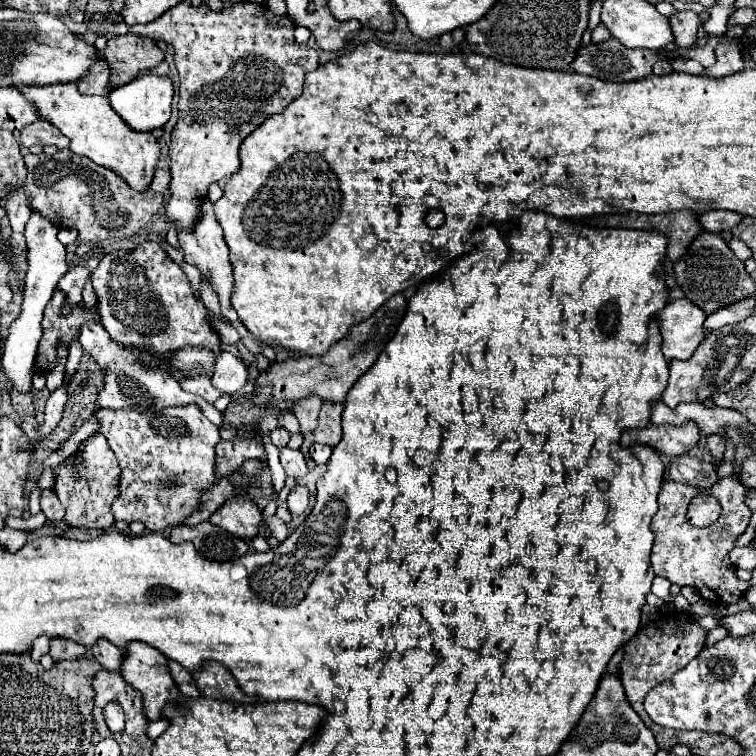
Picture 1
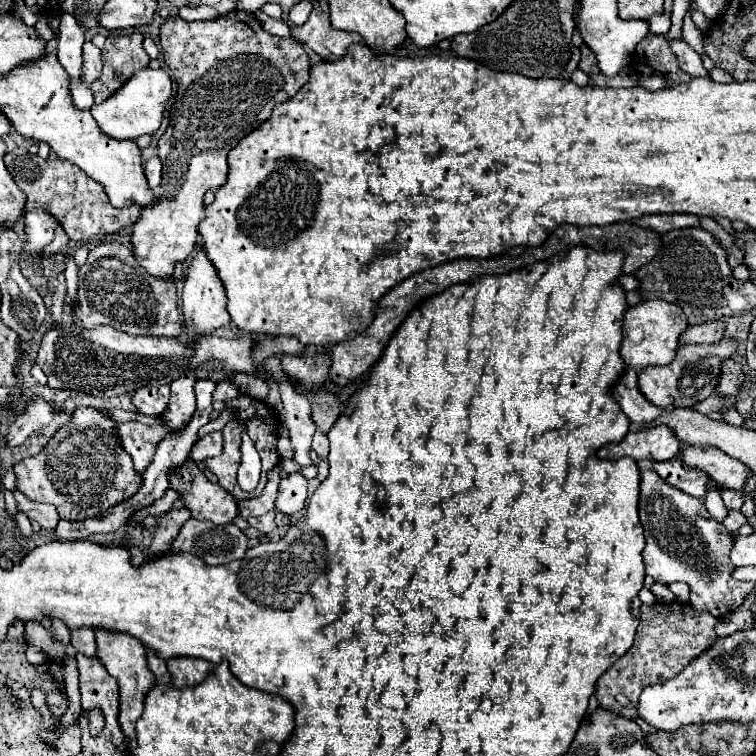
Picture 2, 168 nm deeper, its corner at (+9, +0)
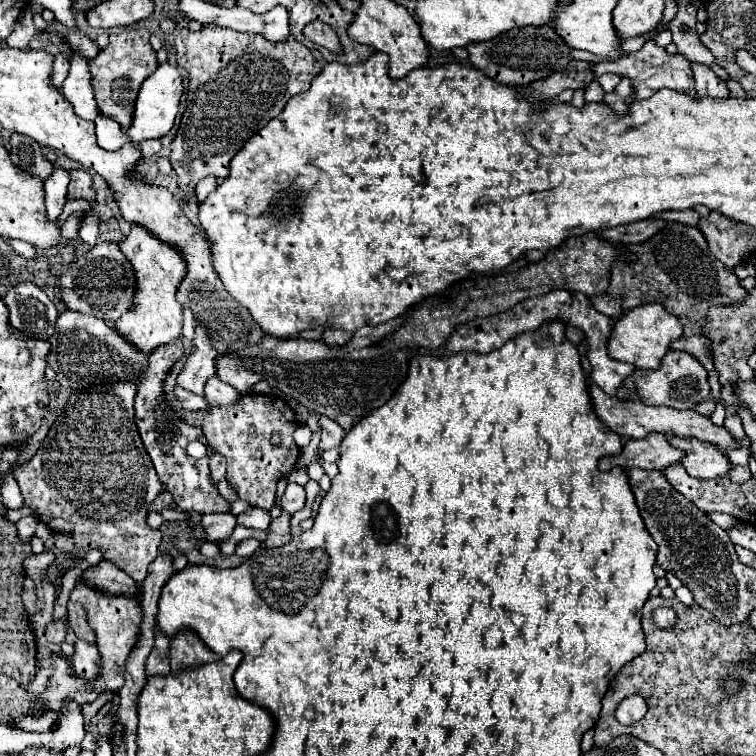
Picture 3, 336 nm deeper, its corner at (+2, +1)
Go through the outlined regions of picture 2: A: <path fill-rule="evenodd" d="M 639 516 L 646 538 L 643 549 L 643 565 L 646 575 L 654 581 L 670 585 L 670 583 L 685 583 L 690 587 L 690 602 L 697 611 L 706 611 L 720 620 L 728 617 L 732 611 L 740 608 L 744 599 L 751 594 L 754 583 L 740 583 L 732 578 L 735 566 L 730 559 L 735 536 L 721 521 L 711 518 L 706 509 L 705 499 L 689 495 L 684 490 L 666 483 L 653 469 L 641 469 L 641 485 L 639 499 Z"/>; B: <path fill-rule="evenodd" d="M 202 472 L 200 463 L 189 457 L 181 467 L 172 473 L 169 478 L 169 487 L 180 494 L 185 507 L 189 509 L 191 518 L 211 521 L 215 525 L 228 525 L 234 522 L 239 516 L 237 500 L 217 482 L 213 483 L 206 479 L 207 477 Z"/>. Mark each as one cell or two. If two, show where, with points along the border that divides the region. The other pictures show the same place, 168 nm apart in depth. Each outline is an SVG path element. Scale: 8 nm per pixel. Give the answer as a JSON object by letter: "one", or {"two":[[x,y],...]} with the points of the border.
{"A":"one","B":"one"}

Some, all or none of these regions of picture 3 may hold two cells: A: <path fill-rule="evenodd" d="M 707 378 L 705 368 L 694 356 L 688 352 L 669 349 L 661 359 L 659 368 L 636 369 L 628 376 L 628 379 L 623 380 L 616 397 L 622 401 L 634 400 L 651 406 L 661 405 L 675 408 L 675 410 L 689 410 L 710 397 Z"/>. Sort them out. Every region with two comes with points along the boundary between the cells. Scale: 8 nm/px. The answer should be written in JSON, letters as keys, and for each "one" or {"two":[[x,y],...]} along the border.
{"A":"one"}

